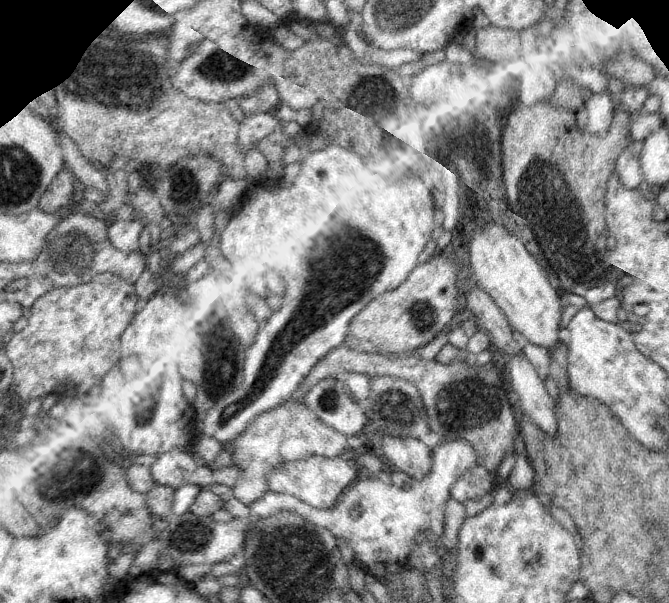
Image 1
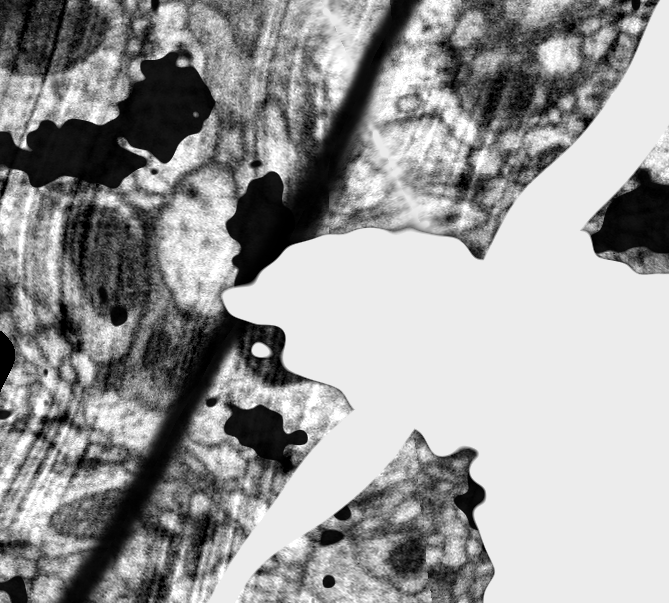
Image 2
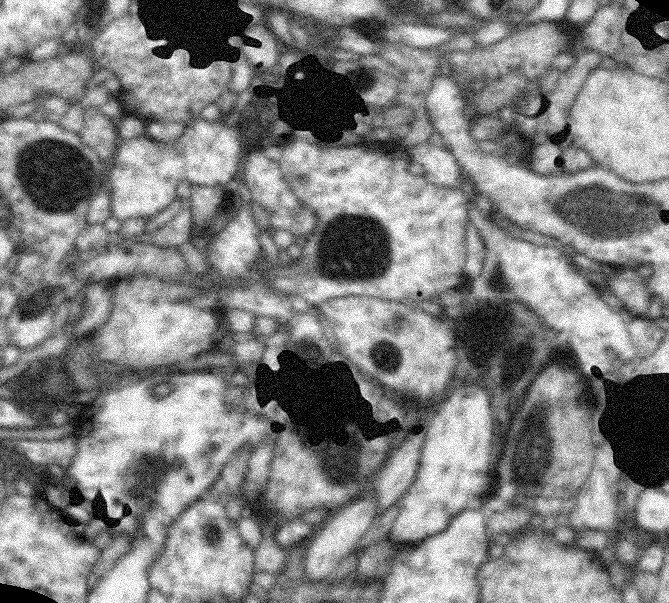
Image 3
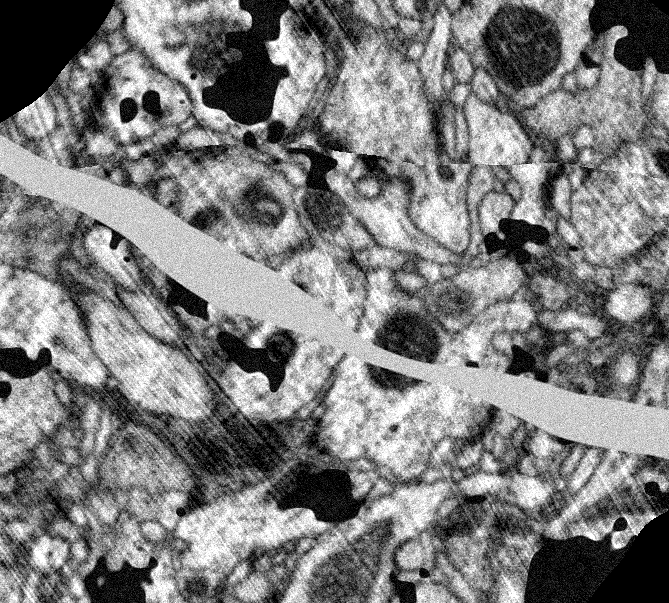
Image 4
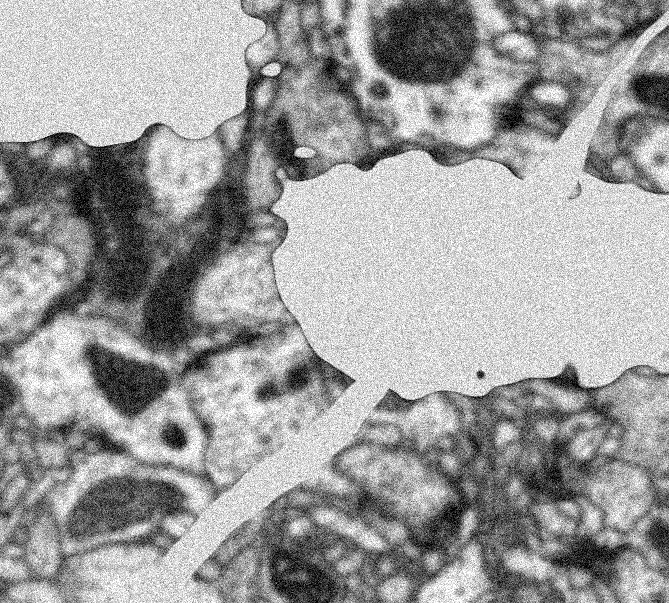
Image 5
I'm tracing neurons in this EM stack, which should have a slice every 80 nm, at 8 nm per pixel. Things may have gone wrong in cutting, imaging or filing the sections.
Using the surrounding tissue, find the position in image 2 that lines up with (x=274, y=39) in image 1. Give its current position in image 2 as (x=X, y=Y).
(x=177, y=529)

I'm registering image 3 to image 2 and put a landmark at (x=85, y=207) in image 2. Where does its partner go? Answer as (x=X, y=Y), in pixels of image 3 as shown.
(x=529, y=503)

